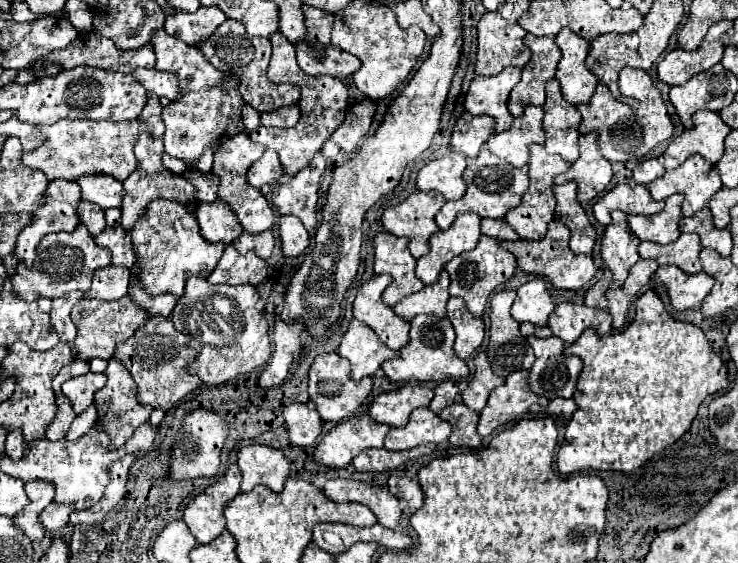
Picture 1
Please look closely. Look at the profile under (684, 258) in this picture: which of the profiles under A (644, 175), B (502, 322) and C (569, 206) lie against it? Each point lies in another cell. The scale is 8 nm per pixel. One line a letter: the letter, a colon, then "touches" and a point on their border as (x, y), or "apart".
A: apart
B: apart
C: apart

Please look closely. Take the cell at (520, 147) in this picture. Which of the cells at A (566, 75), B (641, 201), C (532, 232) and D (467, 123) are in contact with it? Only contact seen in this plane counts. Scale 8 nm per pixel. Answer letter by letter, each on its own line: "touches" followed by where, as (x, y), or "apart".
A: apart
B: apart
C: touches (529, 151)
D: touches (488, 139)

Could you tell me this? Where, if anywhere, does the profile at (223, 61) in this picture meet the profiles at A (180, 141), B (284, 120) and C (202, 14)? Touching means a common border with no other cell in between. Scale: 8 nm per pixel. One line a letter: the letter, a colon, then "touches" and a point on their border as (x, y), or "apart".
A: touches (223, 69)
B: touches (279, 108)
C: touches (211, 33)

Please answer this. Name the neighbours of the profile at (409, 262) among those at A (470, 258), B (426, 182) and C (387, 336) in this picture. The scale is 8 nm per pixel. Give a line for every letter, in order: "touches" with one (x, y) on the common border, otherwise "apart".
A: apart
B: apart
C: touches (386, 288)

